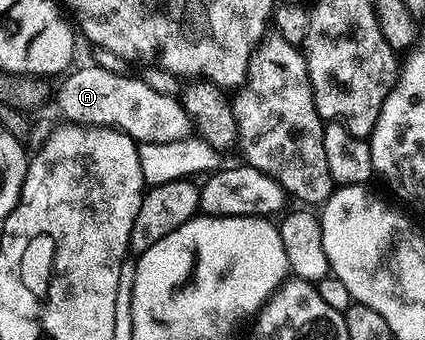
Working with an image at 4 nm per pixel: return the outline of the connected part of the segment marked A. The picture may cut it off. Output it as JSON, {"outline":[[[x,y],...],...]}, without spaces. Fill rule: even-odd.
{"outline":[[[84,66],[75,70],[62,78],[64,80],[56,98],[67,121],[117,127],[137,143],[144,144],[180,141],[193,133],[193,119],[181,101],[175,96],[152,90],[141,77],[120,76],[102,66]]]}

